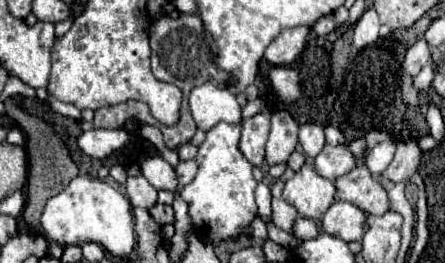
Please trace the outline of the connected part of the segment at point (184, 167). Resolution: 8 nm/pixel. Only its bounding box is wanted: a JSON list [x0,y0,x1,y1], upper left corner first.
[177,160,197,190]

